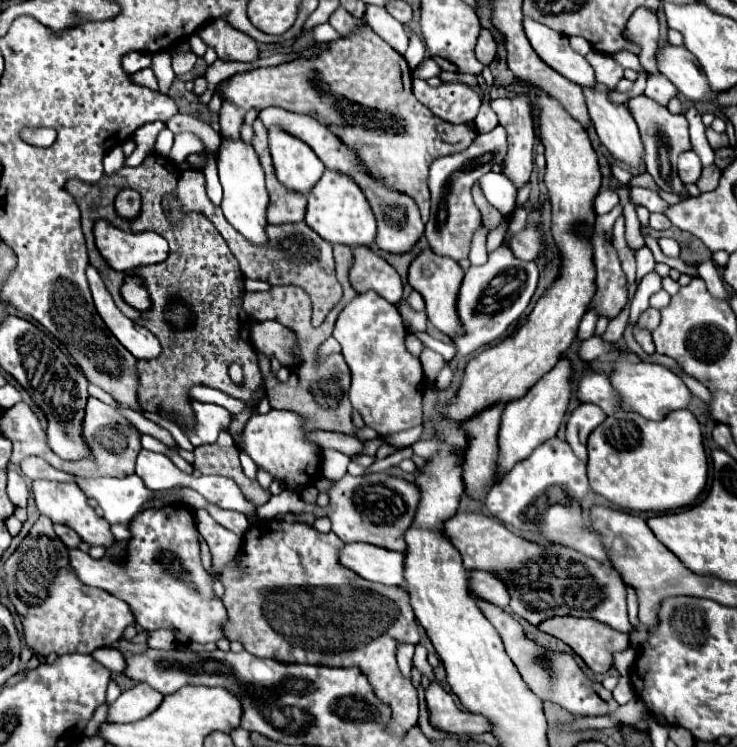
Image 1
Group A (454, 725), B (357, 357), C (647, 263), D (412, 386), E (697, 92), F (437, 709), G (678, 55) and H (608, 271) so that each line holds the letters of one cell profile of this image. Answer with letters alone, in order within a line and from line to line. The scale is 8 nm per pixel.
A F
B D
C
E G
H

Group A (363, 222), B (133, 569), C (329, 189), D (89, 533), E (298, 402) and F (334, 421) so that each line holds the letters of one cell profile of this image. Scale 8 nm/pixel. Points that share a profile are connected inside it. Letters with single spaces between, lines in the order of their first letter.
A C
B
D
E F

